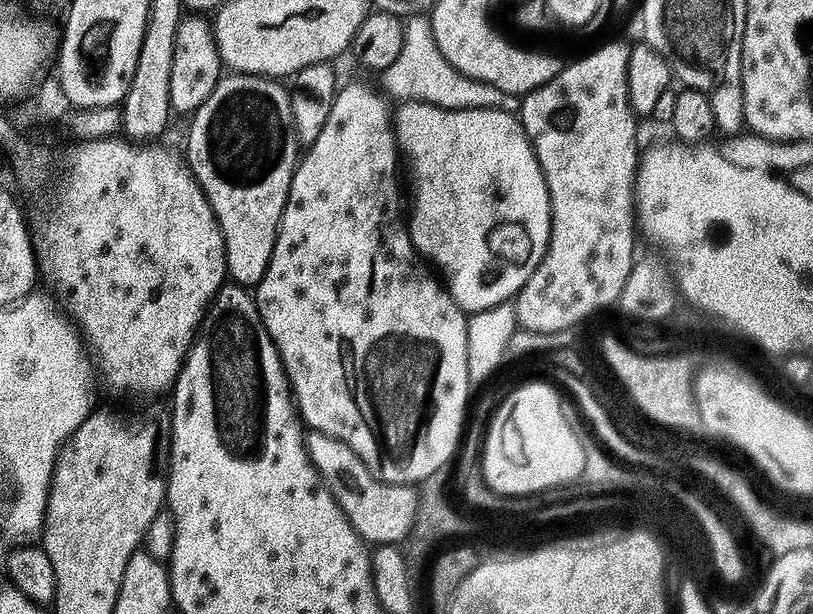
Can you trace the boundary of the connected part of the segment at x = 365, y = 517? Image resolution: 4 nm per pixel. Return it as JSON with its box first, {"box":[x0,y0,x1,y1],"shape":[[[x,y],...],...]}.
{"box":[304,431,418,546],"shape":[[[309,431],[304,437],[304,448],[324,487],[336,499],[361,540],[372,546],[399,545],[400,539],[408,531],[413,531],[418,519],[418,492],[415,487],[407,484],[384,484],[377,480],[362,462],[362,458],[358,458],[358,454],[354,454],[348,444],[343,444],[333,436]]]}

